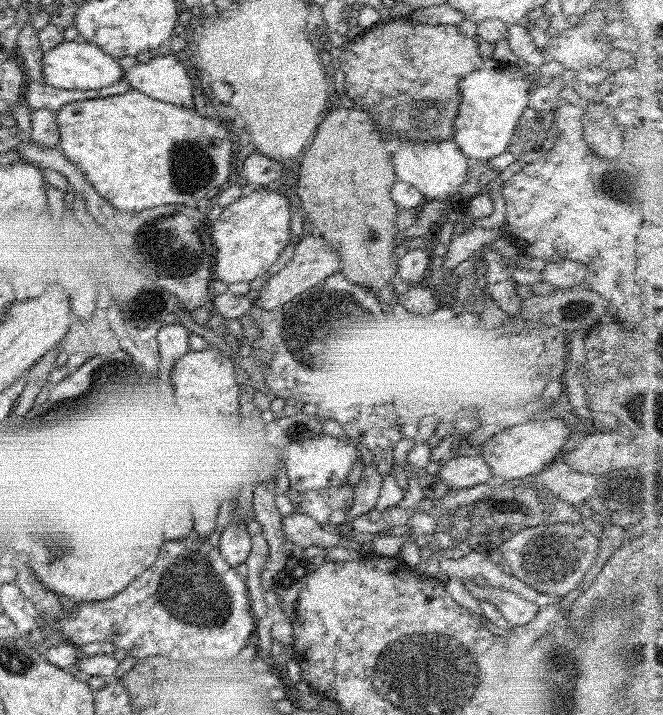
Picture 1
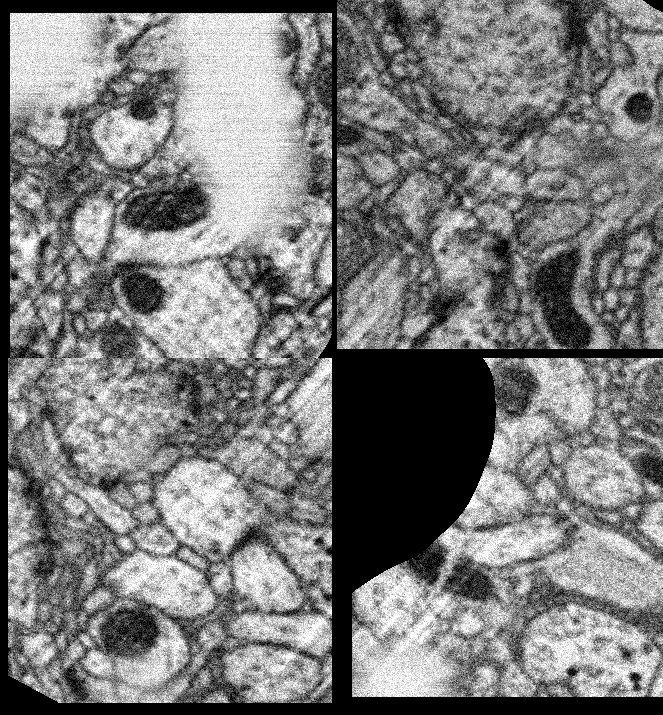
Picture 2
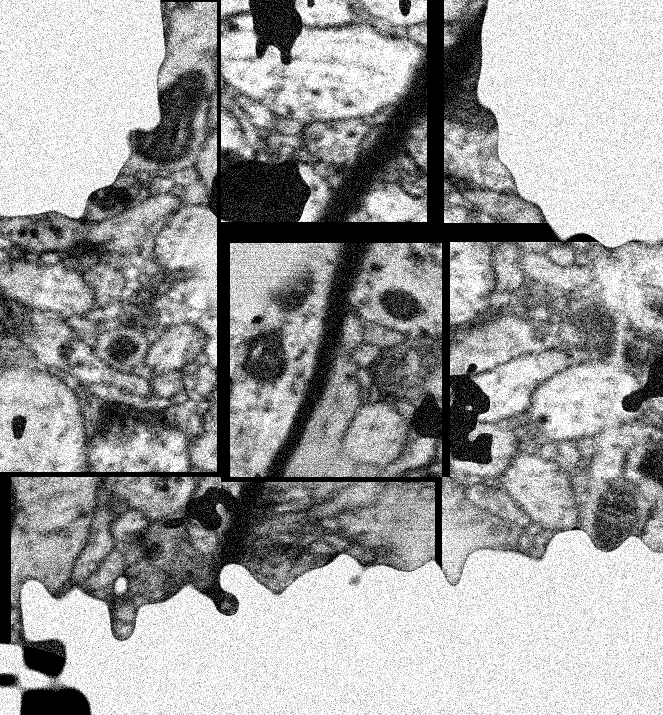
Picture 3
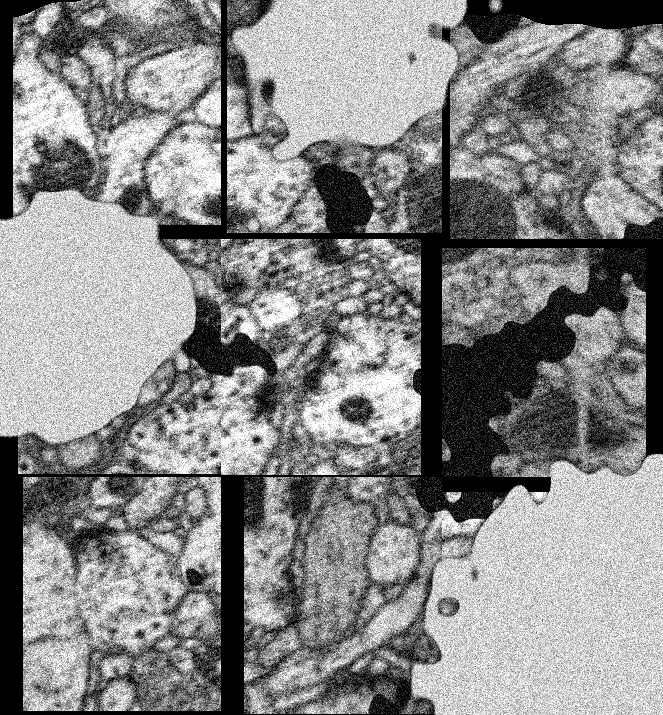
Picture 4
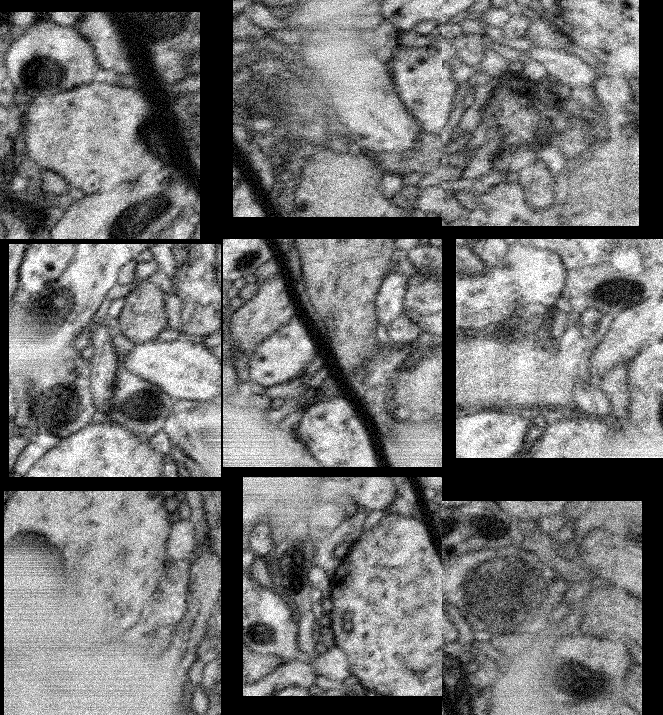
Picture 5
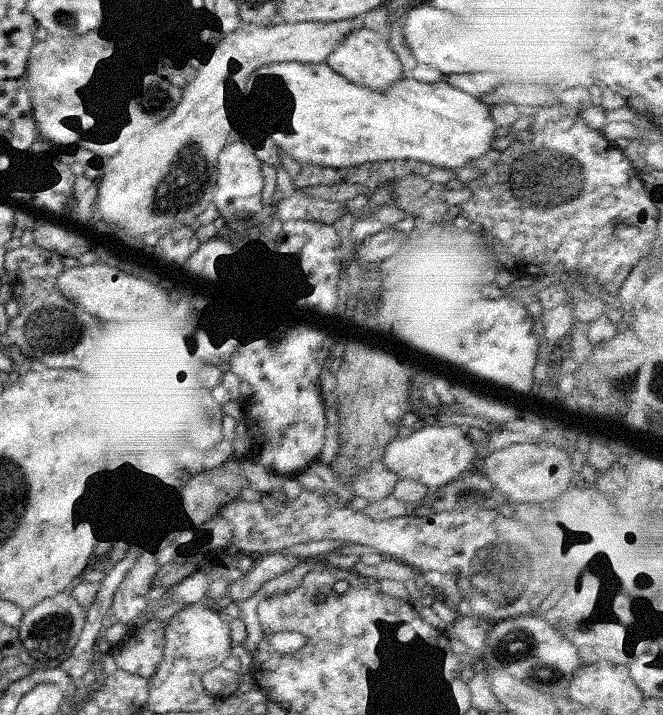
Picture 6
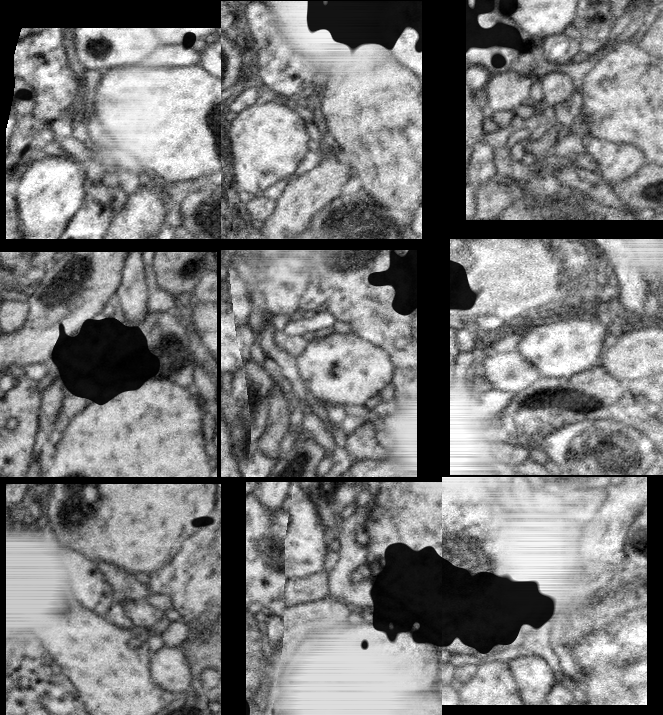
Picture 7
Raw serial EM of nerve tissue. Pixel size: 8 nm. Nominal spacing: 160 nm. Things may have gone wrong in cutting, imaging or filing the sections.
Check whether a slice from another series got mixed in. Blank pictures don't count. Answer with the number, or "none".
none

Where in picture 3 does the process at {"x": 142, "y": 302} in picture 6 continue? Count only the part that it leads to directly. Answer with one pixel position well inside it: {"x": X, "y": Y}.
{"x": 58, "y": 289}

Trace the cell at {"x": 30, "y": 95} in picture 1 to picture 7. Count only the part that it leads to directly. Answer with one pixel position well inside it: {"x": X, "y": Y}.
{"x": 175, "y": 56}

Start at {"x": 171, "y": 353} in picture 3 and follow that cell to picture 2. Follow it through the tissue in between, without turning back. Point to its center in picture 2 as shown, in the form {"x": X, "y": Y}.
{"x": 166, "y": 47}

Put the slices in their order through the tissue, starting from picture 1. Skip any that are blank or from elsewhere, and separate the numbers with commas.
1, 7, 5, 2, 6, 3, 4

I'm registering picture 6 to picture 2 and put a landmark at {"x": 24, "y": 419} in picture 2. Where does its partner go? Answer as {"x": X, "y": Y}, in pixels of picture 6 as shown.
{"x": 660, "y": 159}

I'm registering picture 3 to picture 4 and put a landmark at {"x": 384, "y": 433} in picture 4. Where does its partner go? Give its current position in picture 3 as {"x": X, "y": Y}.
{"x": 414, "y": 326}

